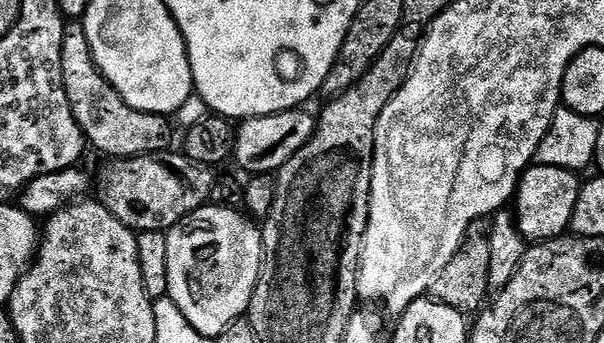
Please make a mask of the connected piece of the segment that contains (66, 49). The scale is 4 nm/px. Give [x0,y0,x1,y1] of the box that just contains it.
[60,23,170,159]

